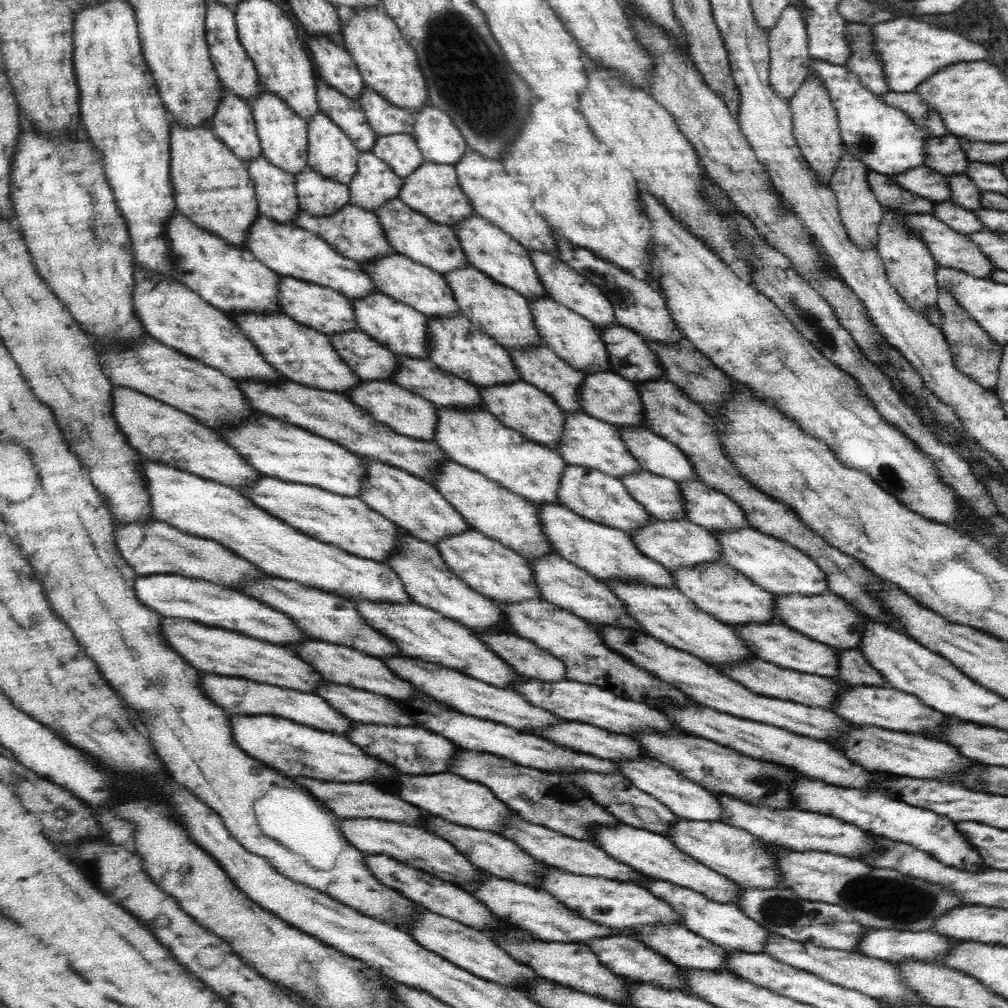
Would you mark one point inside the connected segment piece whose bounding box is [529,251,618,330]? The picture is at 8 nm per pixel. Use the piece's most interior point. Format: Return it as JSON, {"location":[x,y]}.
{"location":[567,287]}

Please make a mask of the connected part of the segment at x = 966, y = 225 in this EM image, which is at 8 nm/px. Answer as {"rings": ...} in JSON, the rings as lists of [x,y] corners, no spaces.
{"rings":[[[952,200],[936,204],[933,215],[941,219],[952,230],[965,235],[984,231],[986,228],[979,221],[974,210],[966,210],[958,202]]]}

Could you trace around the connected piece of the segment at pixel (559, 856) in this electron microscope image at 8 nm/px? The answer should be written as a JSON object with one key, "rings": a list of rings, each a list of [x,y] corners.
{"rings":[[[517,813],[513,814],[512,824],[504,832],[504,837],[523,847],[536,860],[543,862],[548,867],[556,867],[558,870],[576,876],[603,878],[606,880],[620,881],[640,887],[648,888],[648,884],[654,879],[639,870],[634,870],[630,865],[618,862],[615,858],[608,856],[607,852],[594,843],[580,842],[574,838],[567,838],[555,831],[548,830],[544,826],[533,826],[522,821]]]}

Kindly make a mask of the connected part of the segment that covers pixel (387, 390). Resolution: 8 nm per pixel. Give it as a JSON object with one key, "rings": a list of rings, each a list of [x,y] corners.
{"rings":[[[362,381],[347,397],[361,406],[374,421],[388,426],[393,432],[417,441],[435,440],[440,422],[437,408],[429,400],[394,382]]]}

